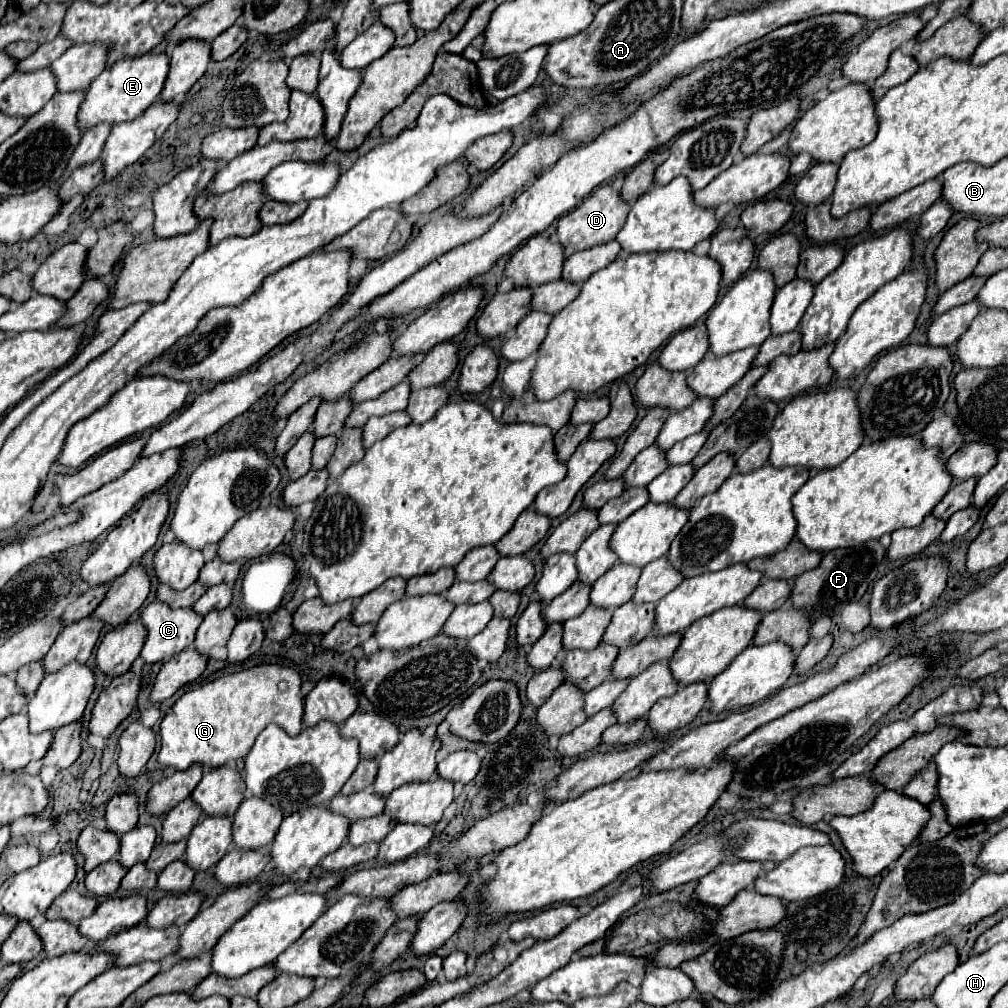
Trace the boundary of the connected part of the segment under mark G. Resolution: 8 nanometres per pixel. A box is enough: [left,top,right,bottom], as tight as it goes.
[158,663,304,771]

